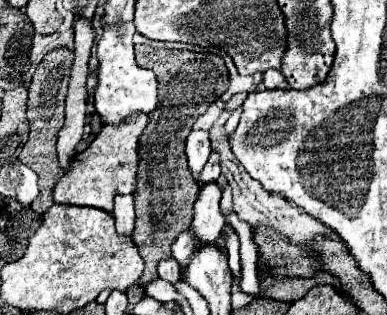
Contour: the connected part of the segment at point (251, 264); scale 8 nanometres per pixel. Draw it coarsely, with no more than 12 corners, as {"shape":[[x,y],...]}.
{"shape":[[235,212],[227,222],[241,240],[241,290],[257,296],[257,246],[253,228]]}

